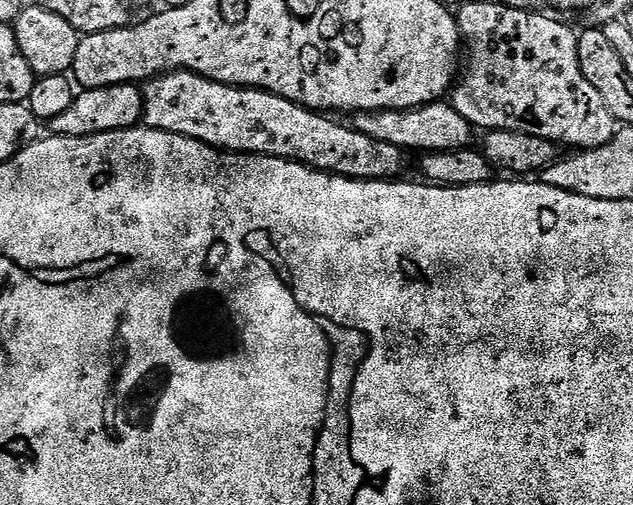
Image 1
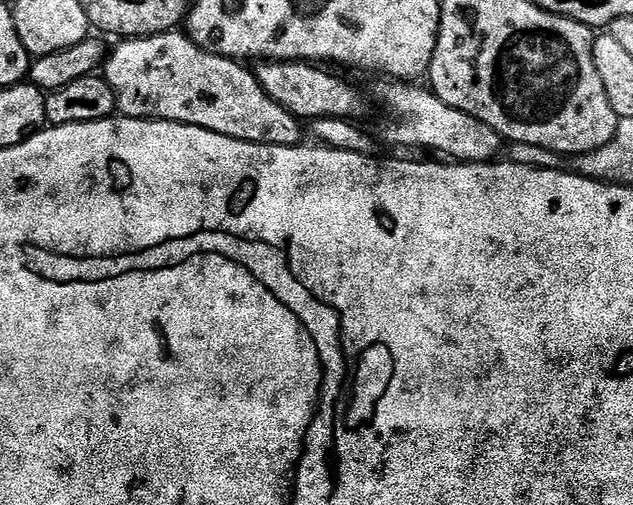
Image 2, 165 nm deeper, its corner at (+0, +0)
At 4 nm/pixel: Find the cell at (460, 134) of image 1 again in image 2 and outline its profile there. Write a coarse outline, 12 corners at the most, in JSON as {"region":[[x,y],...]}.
{"region":[[303,60],[255,65],[262,90],[301,122],[355,121],[364,96]]}

